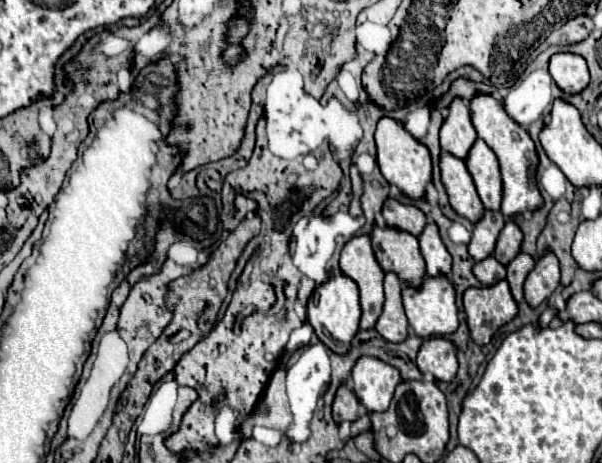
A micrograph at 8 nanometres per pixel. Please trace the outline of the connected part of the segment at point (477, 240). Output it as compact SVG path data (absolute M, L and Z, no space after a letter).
M485 211L483 219L479 223L475 223L473 239L469 243L469 255L475 261L483 261L483 259L491 257L493 251L495 251L497 237L499 237L503 227L505 227L505 221L503 221L501 213Z

